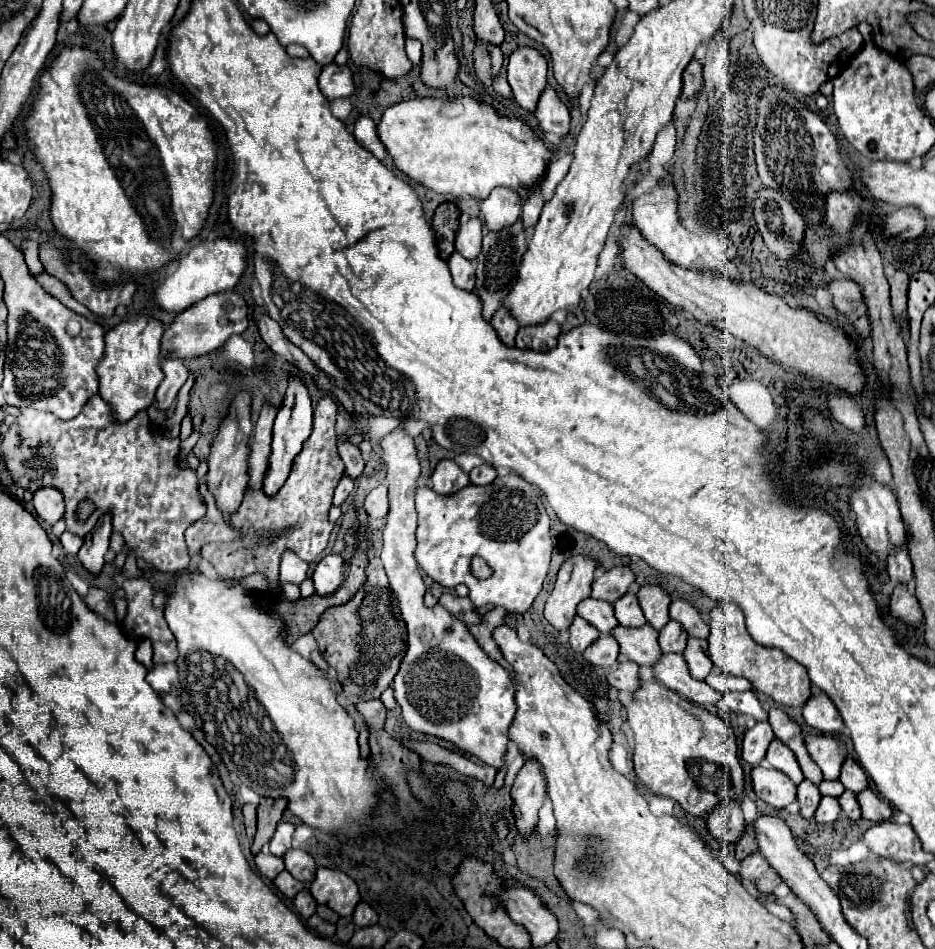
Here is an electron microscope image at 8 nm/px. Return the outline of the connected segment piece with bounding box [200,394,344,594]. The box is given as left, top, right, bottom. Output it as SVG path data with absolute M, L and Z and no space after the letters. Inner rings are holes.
M328 394L320 396L314 406L314 434L296 456L284 486L274 496L264 494L264 488L246 488L240 508L230 516L230 526L240 532L240 538L234 540L232 546L204 546L200 550L222 578L244 578L262 572L270 578L269 592L278 594L280 560L284 552L290 550L308 562L314 562L324 552L334 530L334 524L328 520L328 508L332 506L336 484L344 474L344 464L336 450L336 412L336 402ZM270 530L278 532L278 538L262 540L260 532Z

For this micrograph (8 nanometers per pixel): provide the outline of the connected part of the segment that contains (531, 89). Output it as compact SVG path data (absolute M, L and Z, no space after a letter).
M520 46L510 54L506 78L516 102L524 110L534 112L538 96L546 88L546 72L546 58L536 48Z

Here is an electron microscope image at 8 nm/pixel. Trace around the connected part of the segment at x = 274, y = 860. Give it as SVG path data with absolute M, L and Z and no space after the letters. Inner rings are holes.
M258 854L256 856L256 868L258 868L258 872L262 874L262 876L266 876L268 880L274 880L282 870L284 870L284 862L282 862L282 858L278 858L278 856L272 856L272 854Z

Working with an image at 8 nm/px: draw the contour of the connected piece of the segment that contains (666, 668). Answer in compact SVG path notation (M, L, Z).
M662 654L660 662L654 666L654 676L666 688L678 692L682 698L698 706L714 706L722 698L722 692L710 688L704 680L690 676L682 654Z

